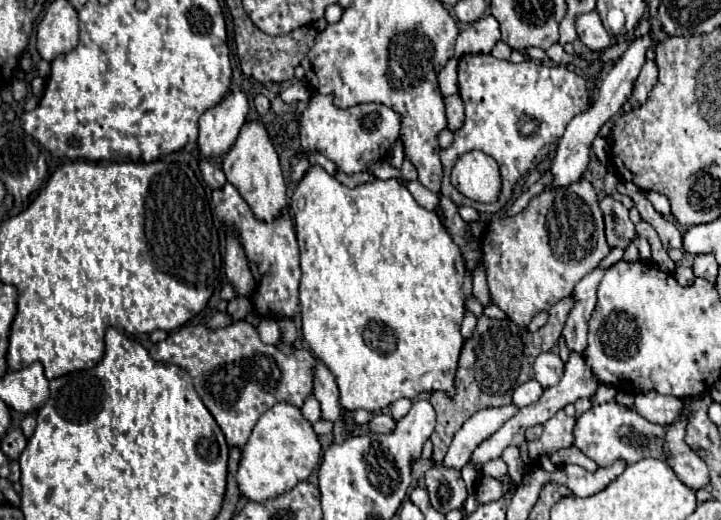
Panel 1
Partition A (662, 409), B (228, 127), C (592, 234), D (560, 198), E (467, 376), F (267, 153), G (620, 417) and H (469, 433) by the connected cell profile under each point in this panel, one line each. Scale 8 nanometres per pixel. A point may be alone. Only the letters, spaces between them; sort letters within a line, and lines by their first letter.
A
B
C D
E
F
G
H

